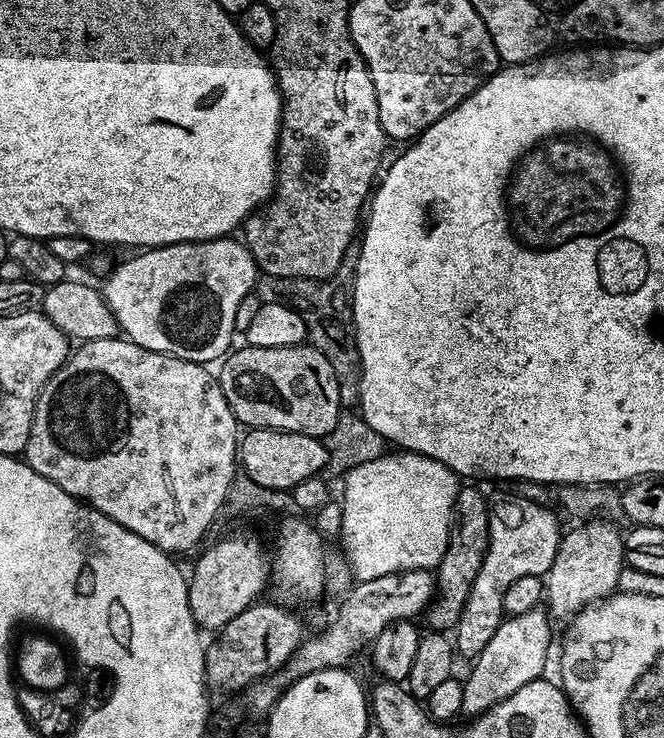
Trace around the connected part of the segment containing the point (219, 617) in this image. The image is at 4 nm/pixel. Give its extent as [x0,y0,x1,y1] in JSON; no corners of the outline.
[188,535,272,634]

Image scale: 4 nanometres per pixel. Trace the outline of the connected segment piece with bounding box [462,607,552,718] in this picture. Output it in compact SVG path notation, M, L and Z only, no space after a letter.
M541 607L524 614L505 617L493 637L473 659L474 666L464 680L462 714L465 717L479 716L522 689L527 682L543 677L552 640L550 622L552 620L549 613Z

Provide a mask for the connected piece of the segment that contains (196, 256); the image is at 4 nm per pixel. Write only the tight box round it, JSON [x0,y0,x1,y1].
[102,239,257,366]

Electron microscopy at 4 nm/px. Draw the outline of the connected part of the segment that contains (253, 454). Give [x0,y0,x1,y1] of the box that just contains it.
[238,428,328,490]

